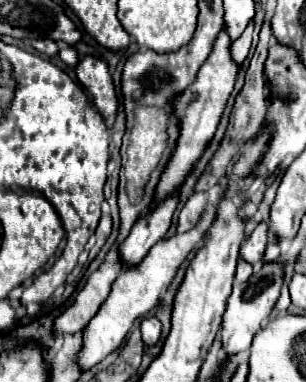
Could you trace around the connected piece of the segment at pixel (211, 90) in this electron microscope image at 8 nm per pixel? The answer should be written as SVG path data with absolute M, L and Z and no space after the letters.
M224 30L218 34L218 40L214 44L214 50L210 54L210 58L206 60L206 64L202 64L196 82L178 96L178 100L174 102L176 108L176 116L180 120L180 140L178 140L178 148L168 164L168 168L164 170L160 184L156 186L156 194L154 194L154 202L166 198L168 194L172 194L182 182L184 176L188 174L188 170L192 168L192 164L200 158L202 150L206 148L206 142L214 136L216 126L220 122L220 116L226 108L226 102L230 98L230 92L234 88L234 80L236 80L236 64L230 60L230 38L224 34Z

